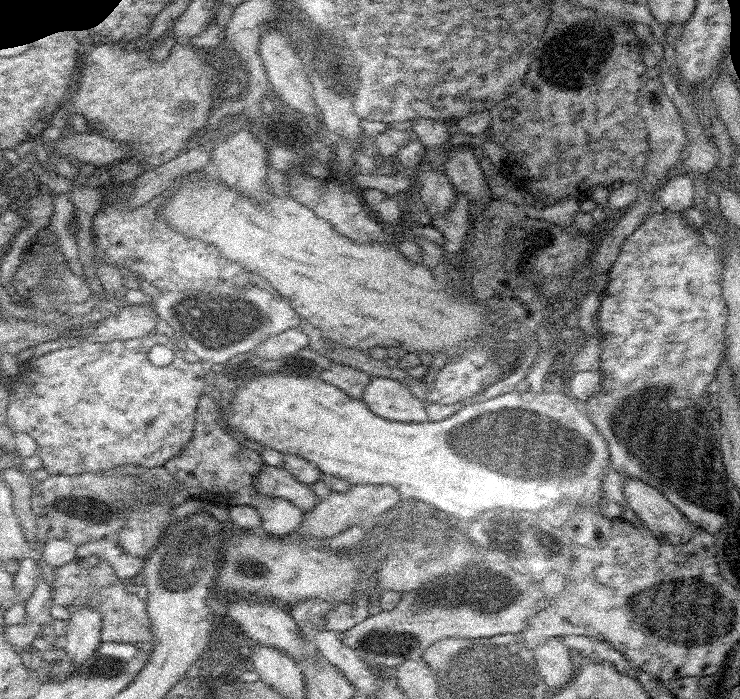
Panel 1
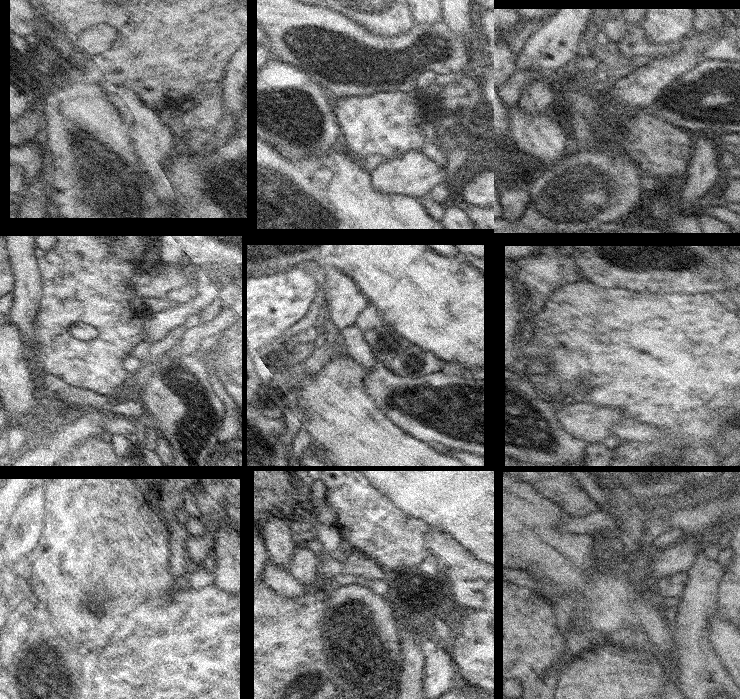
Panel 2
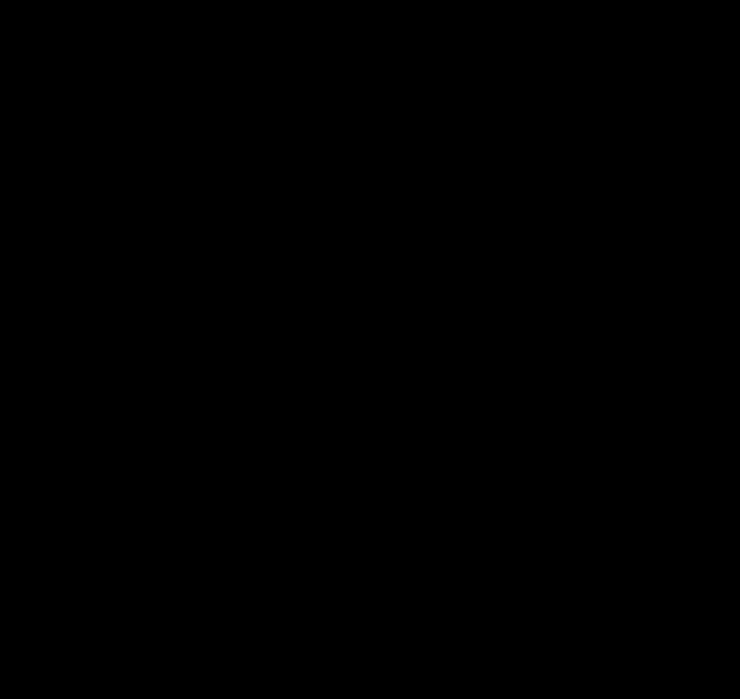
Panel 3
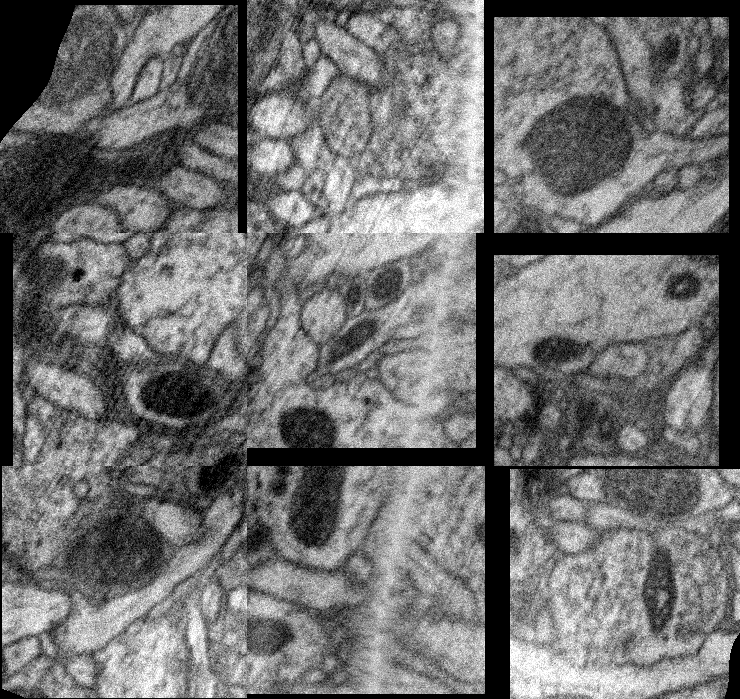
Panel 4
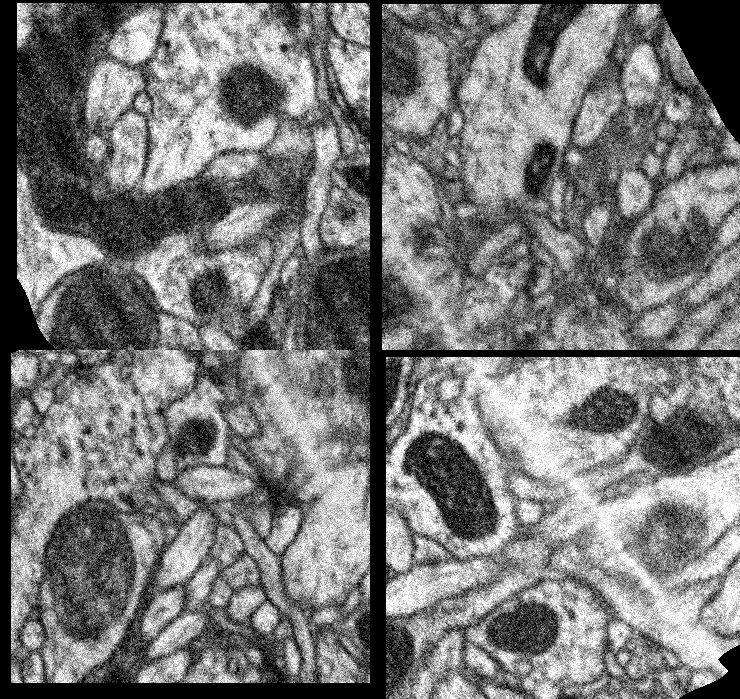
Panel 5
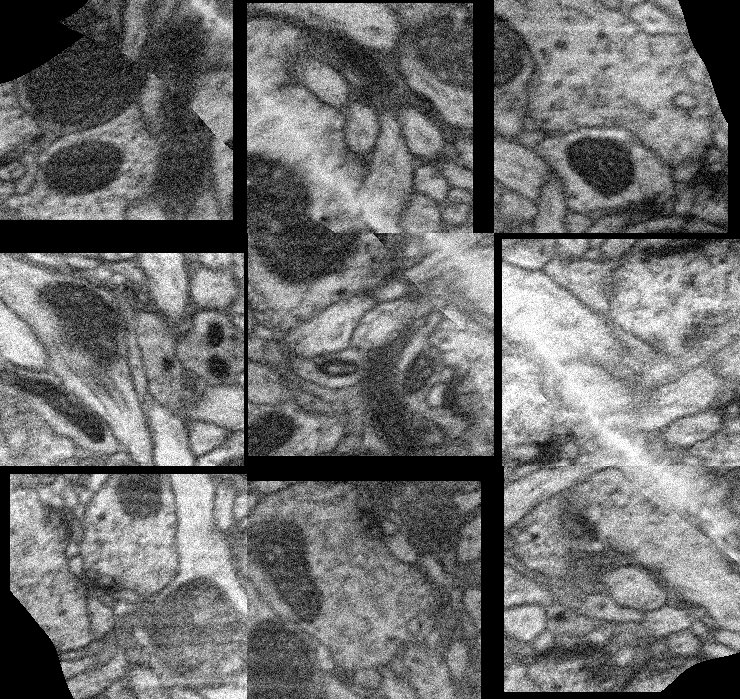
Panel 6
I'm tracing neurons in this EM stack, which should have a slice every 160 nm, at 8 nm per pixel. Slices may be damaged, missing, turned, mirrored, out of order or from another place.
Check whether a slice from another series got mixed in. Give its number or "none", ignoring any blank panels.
none

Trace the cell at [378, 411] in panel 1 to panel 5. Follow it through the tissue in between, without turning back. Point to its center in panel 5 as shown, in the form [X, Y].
[351, 14]

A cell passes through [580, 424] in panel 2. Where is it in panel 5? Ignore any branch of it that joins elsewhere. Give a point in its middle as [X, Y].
[410, 202]

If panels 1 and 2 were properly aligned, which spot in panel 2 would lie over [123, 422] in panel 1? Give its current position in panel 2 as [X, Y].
[651, 328]

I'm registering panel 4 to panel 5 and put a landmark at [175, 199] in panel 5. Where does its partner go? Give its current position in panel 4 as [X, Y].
[91, 341]

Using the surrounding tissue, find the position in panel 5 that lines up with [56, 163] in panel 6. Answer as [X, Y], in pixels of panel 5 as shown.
[204, 324]

